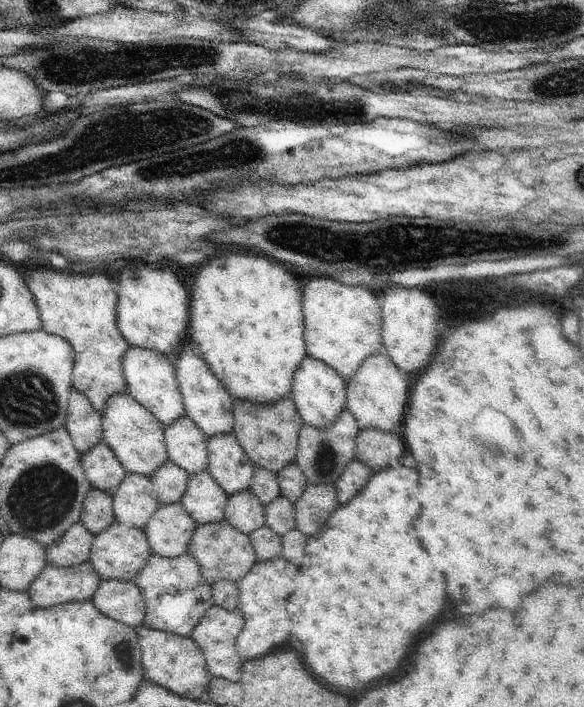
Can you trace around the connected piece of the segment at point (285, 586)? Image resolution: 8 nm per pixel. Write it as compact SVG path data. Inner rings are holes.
M282 556L268 562L257 561L250 568L250 572L237 582L240 591L238 607L244 616L244 628L236 638L235 647L244 662L270 654L278 646L284 646L284 638L294 636L292 622L286 616L278 616L280 608L286 608L286 602L294 594L294 582L296 582L294 566L290 564L290 568L282 568L284 564L286 559Z

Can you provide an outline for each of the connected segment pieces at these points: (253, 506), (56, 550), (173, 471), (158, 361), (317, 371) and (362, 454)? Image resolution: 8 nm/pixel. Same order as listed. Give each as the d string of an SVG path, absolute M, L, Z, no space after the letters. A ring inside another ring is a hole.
M249 488L228 495L225 504L224 519L228 520L228 524L234 530L249 535L265 524L264 518L265 507L250 492Z
M81 521L72 524L47 548L47 562L52 566L76 566L89 560L94 534Z
M167 459L150 477L155 486L159 504L181 502L186 486L188 486L189 476L184 468L180 468L178 464Z
M128 346L122 360L127 392L136 398L140 406L144 406L152 416L165 427L174 424L180 416L184 416L185 408L182 393L176 378L174 362L168 360L166 354L158 350L146 350L138 346Z
M306 356L294 372L291 396L305 424L310 424L314 428L328 428L338 420L340 412L346 406L347 383L334 368L330 368L322 360L314 360Z
M366 428L357 432L355 458L375 472L384 470L386 466L390 466L392 458L398 460L404 454L404 444L401 434Z

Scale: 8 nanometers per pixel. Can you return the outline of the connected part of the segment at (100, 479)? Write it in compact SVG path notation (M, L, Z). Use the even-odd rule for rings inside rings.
M102 440L81 455L81 463L91 488L102 492L112 493L126 476L126 468Z

